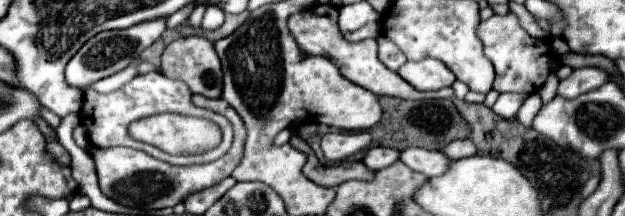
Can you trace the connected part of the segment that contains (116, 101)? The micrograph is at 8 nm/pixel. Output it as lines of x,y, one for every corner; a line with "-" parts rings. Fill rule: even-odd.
139,74
129,84
125,84
121,90
111,92
111,94
99,94
95,90
87,90
85,98
83,98
83,108
81,108
79,120
81,120
81,126
87,130
87,138
89,138
91,146
97,146
97,148
129,146
129,148
135,148
135,150
143,150
143,152
147,152
149,156
153,156
157,160
163,160
163,162
169,162
169,164
177,164
177,166
205,164
205,162
217,160
219,156
223,156
229,150
231,140
233,140
233,128
231,128
231,124
229,124
227,118
223,118
221,114
215,114
211,110
203,110
203,108
199,110
197,106
193,106
189,88
181,80
169,80
163,74
-
161,112
175,112
175,114
183,114
183,116
207,118
207,120
215,122
221,128
223,140
221,140
221,144
217,148
211,148
211,150
201,152
201,154
179,154
179,156
171,156
171,154
167,154
163,150
157,150
151,144
133,140
129,136
129,124
131,122
147,118
147,116
153,116
153,114
161,114

